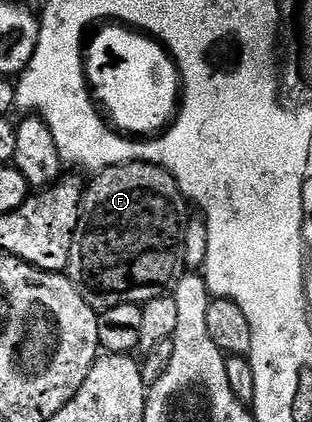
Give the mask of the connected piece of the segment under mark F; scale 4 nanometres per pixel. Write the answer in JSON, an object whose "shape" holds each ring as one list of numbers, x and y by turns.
{"shape":[[119,163,117,167,108,167,106,170,99,172,93,179,96,180,85,186,84,200,80,203,80,220,78,221,78,229,74,233,74,241,70,245,70,257,68,258,66,274,77,287,87,292,93,300,101,299,101,304,104,307,113,307,123,303,139,303,141,305,149,303,156,298,161,289,167,288,164,287,167,283,175,281,176,274,182,271,184,267,184,242,186,241,186,225,190,214,189,204,171,173,165,167,159,167,153,163]]}

